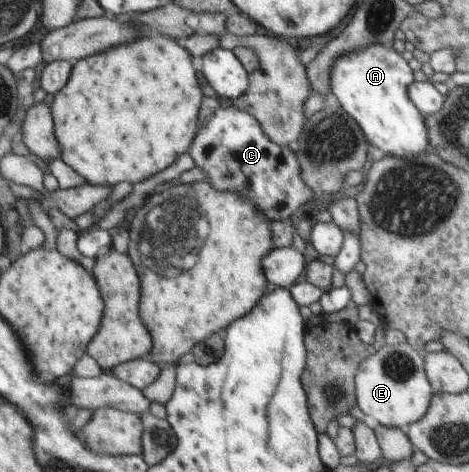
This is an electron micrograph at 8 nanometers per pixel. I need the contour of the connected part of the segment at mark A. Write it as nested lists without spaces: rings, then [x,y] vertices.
[[[380,43],[336,57],[330,71],[330,91],[364,131],[369,145],[400,159],[410,159],[431,149],[425,115],[412,105],[408,97],[408,85],[412,82],[414,74],[408,62],[392,45]]]

